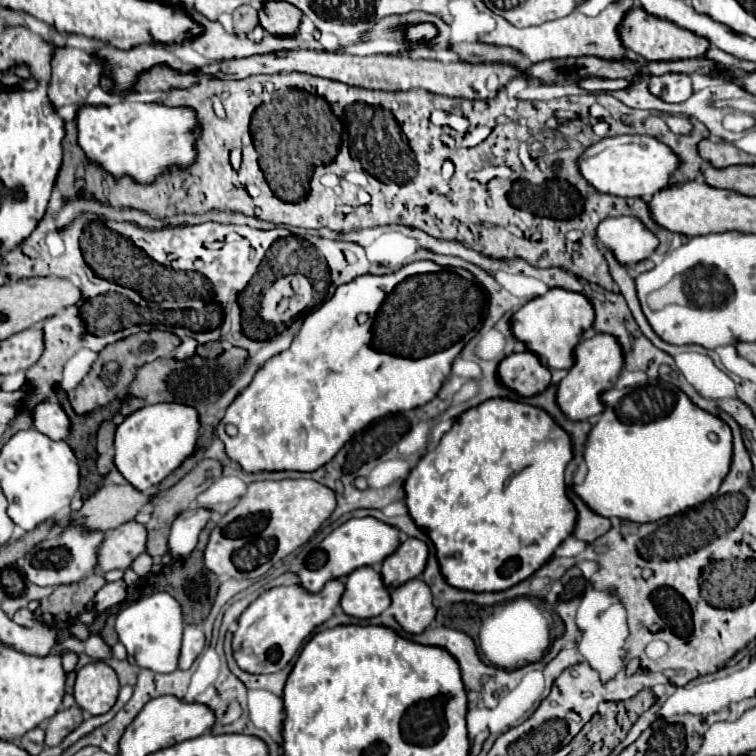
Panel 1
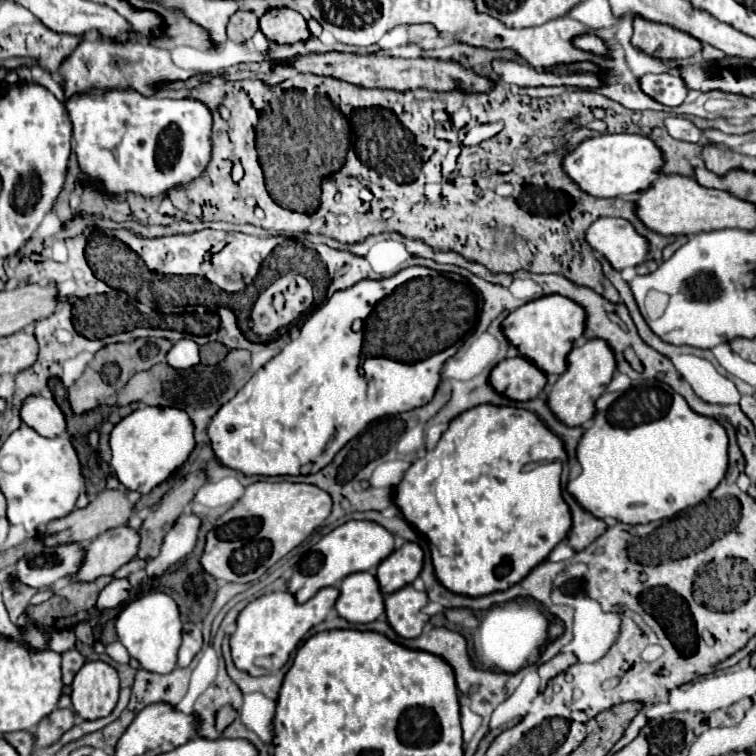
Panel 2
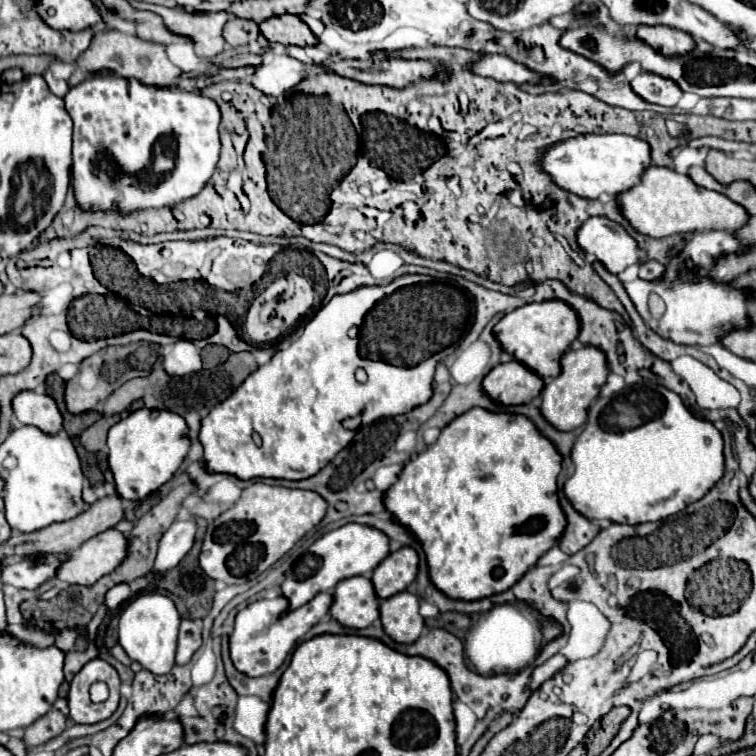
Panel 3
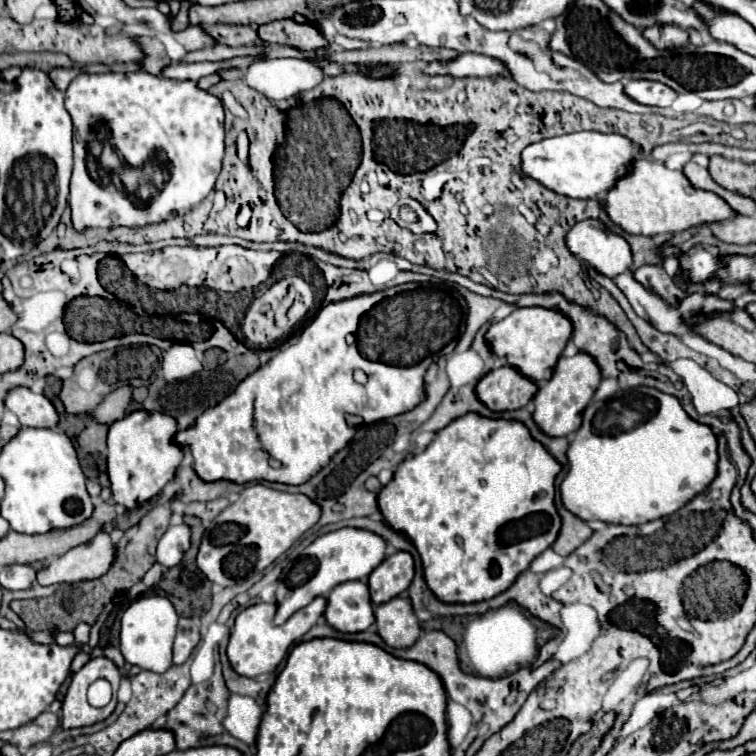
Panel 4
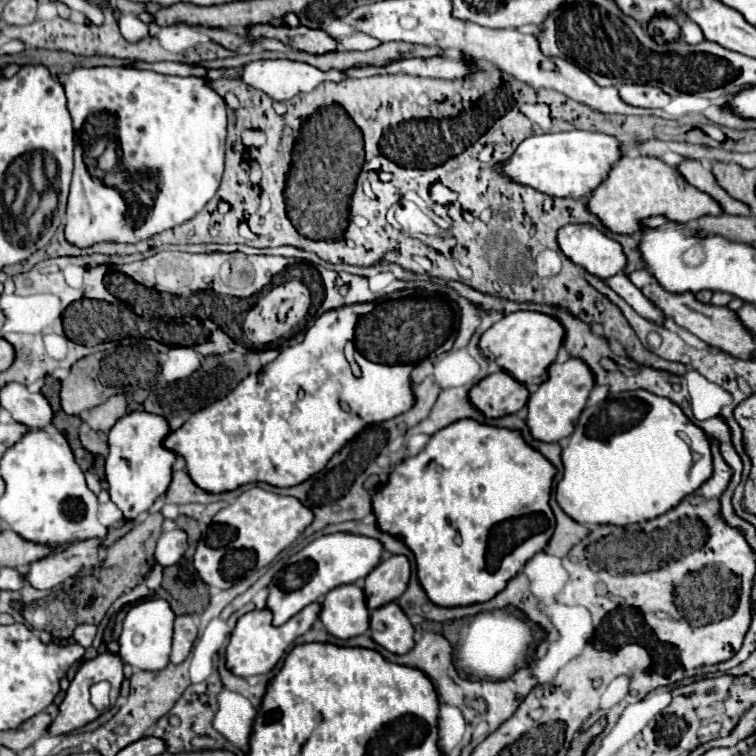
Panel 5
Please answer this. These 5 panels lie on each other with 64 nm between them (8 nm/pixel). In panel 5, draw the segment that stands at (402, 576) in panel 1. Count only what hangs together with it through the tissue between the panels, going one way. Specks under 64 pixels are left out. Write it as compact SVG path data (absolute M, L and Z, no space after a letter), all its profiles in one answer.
M394 554L380 562L368 576L364 584L368 608L380 608L396 600L408 586L410 580L410 560L406 556Z

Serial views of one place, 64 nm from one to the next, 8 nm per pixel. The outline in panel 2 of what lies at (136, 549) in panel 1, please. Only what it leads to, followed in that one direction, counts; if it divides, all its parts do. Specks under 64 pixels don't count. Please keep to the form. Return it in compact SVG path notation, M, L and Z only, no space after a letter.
M118 526L96 536L86 546L86 560L74 580L90 582L98 576L116 572L138 554L138 544L140 534L130 526Z

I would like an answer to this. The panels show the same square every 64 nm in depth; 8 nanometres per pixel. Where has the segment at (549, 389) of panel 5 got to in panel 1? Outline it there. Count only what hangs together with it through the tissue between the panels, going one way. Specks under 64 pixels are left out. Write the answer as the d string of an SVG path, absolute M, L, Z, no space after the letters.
M596 334L588 340L582 340L576 346L576 362L570 368L568 376L558 384L558 406L570 420L588 420L600 412L604 412L604 404L600 396L610 390L620 372L624 368L622 346L612 334Z

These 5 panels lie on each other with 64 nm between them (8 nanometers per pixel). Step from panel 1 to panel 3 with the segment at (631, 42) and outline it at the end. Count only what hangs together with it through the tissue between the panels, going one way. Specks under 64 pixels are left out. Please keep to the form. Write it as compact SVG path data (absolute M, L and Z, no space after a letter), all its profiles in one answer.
M658 26L658 42L644 42L648 46L652 46L658 54L662 56L684 56L688 52L692 52L696 48L696 42L692 40L692 36L688 36L688 32L676 32L676 28L664 28Z

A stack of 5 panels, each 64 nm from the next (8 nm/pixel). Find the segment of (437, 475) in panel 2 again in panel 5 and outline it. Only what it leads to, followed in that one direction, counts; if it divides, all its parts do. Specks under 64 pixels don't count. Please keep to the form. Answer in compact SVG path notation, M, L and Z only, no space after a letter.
M468 418L468 420L458 420L456 424L450 424L448 428L444 428L444 432L436 432L436 436L430 438L430 442L426 444L426 448L420 454L402 460L392 470L388 482L374 494L372 506L374 506L374 514L378 518L380 530L400 538L414 552L416 564L418 564L418 580L420 580L422 588L428 592L428 598L440 606L468 606L468 604L492 600L492 596L502 592L506 588L508 580L514 578L534 554L542 552L548 546L548 542L554 534L554 526L556 526L556 518L550 508L550 492L552 492L554 474L556 474L554 464L550 460L546 460L536 448L528 446L520 430L508 430L508 428L500 428L500 426L480 424L472 418Z

